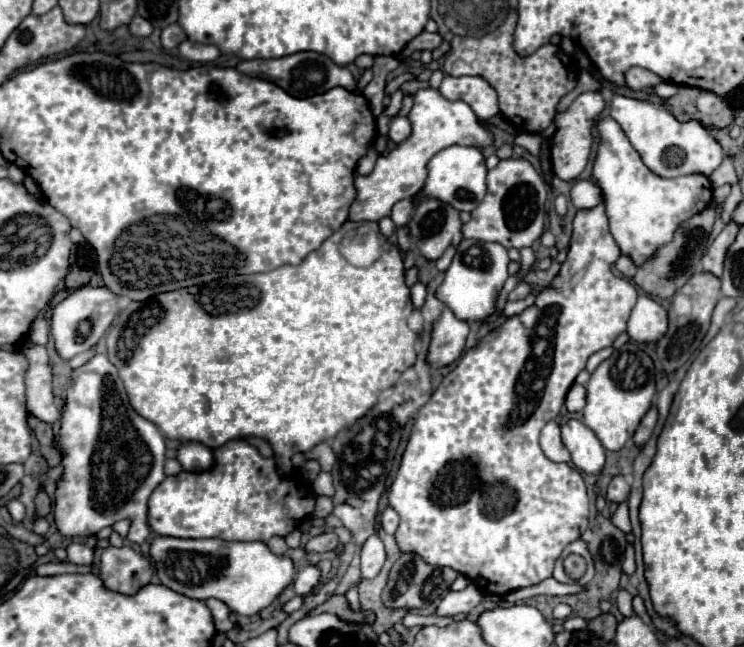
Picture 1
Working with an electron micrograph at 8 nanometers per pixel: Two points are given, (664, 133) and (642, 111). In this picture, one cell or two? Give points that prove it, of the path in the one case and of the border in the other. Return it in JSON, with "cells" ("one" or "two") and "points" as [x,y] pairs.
{"cells":"one","points":[[658,122]]}

